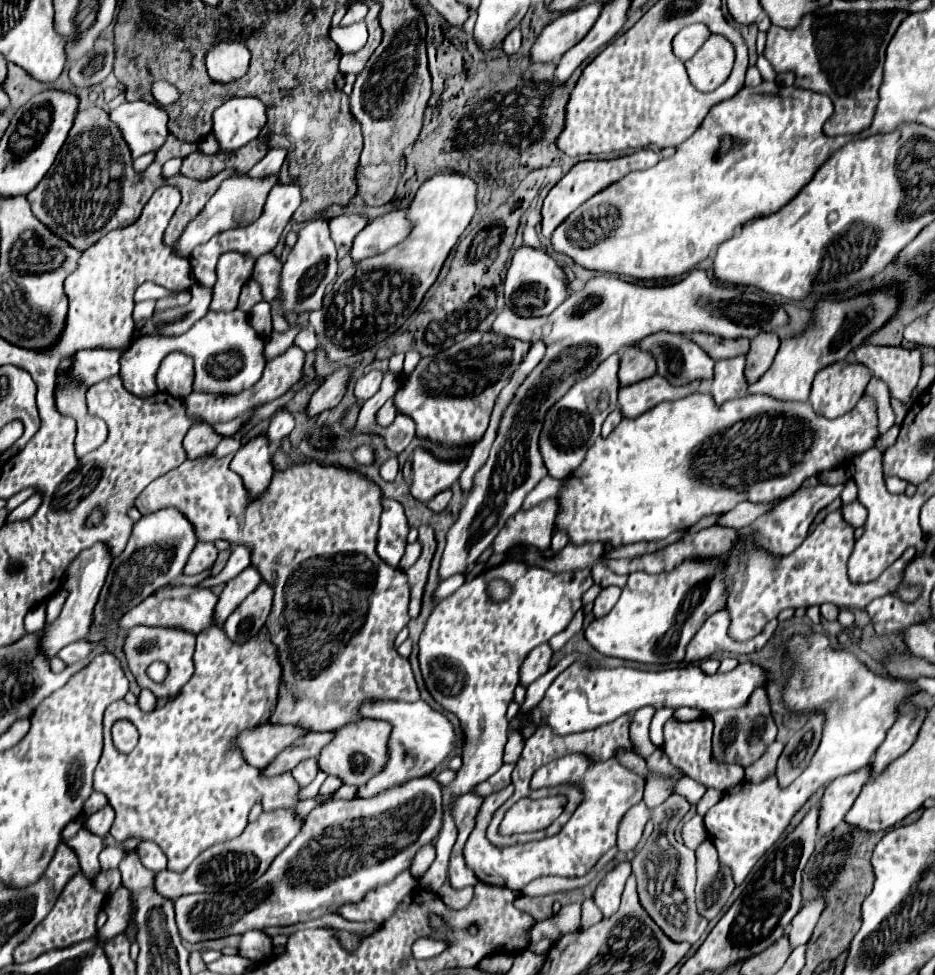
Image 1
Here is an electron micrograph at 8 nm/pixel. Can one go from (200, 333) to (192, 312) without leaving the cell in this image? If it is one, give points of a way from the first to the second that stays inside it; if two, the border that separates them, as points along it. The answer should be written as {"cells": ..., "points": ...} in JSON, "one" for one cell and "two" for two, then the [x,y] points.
{"cells":"two","points":[[132,342],[137,341],[137,338],[141,338],[141,336],[182,336],[195,325],[195,322],[202,320],[203,316],[206,316],[210,311]]}

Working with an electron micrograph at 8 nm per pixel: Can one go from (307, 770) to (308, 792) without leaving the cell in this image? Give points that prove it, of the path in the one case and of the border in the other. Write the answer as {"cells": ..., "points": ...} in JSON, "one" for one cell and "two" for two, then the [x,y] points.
{"cells":"two","points":[[300,787],[307,787],[309,784],[311,784],[315,780],[317,773],[319,771]]}

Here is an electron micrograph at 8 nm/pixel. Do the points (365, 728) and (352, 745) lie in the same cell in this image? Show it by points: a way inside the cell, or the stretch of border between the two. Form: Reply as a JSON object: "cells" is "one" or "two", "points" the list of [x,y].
{"cells":"one","points":[[359,739]]}

